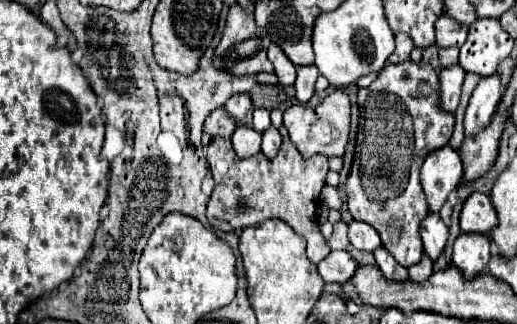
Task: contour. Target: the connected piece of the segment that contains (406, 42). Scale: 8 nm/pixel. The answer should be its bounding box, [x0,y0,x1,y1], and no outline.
[389,32,413,64]

